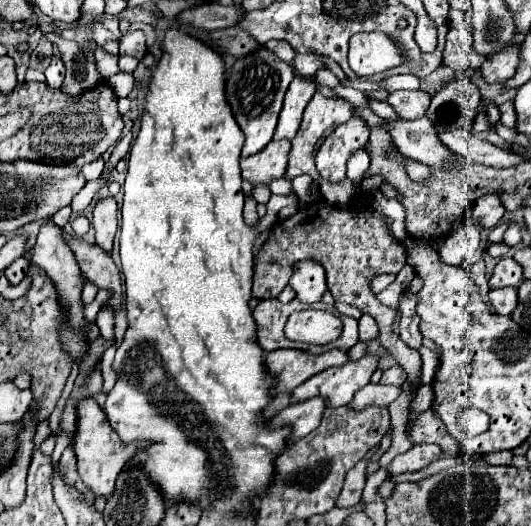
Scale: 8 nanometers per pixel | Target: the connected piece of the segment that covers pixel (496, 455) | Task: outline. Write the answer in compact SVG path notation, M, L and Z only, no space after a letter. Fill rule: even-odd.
M503 450L499 452L493 452L489 454L485 454L483 459L491 465L500 466L500 465L508 465L511 463L513 458L513 453L511 450Z

